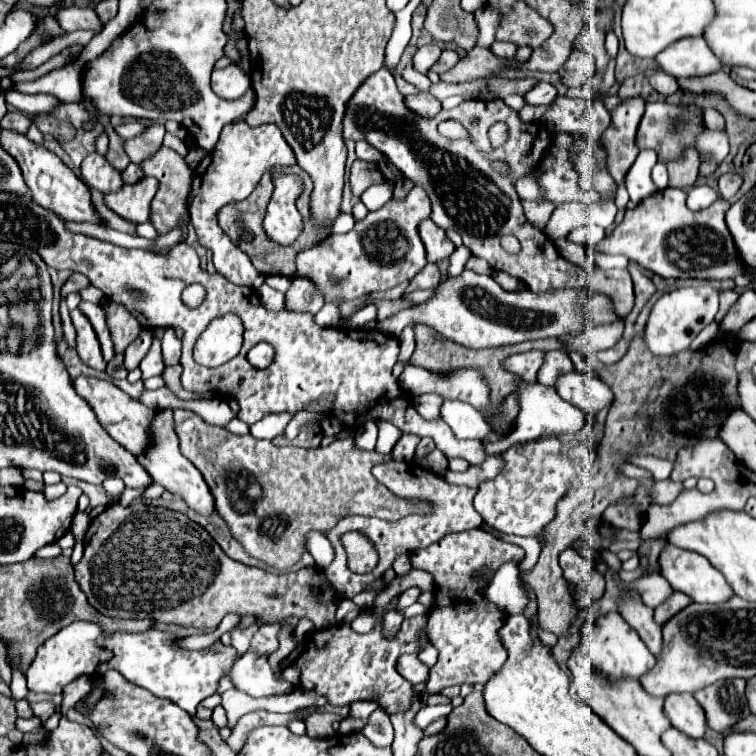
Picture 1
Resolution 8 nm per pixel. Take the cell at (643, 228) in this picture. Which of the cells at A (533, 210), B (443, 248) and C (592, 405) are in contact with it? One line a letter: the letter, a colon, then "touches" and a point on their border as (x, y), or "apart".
A: apart
B: apart
C: apart

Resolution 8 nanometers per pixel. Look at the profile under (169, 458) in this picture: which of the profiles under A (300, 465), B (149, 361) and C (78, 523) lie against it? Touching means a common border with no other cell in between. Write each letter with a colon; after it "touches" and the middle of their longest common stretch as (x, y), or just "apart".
A: touches (192, 463)
B: apart
C: apart

